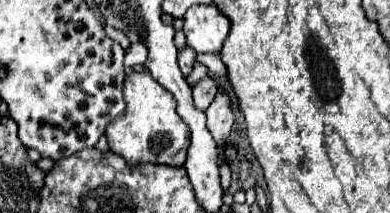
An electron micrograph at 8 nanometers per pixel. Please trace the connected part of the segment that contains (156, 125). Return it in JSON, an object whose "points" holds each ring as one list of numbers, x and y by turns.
{"points":[[133,71,125,79,125,101,127,109,115,117,105,131,109,149,123,155,127,163,159,163,171,167,183,167,189,149,191,131,187,123,175,111,175,99,167,89,163,89,149,71]]}

